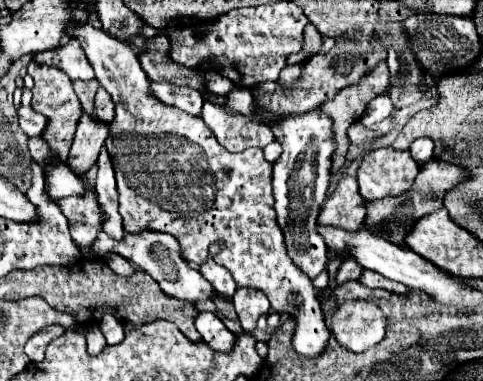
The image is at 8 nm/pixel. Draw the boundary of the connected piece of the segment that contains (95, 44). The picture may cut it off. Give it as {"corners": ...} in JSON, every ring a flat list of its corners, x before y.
{"corners":[[84,24,84,26,80,26,80,28,74,28,74,30,70,32,70,36,74,36,74,38,80,40,82,48,84,48,84,52,86,52,86,56,88,56,88,60,90,60,94,72,96,72,96,78,98,78,100,86,108,90,108,94,112,96,112,100,114,100,114,104,116,104,116,116,114,116,114,120,112,120,112,128,110,128,110,136,108,136,108,140,106,140,106,148,108,148,108,152,110,152,110,158,112,158,112,164,114,164,114,170,116,170,116,182,118,182,118,194,120,194,120,214,122,214,122,218,124,218,124,228,126,228,128,232,136,232,136,230,140,230,140,228,152,228,152,230,160,230,160,232,174,234,174,236,178,238,180,246,182,246,182,256,184,256,184,260,188,260,188,262,194,264,194,266,200,266,200,264,206,262,206,258,208,258,208,246,210,246,212,242,224,240,224,248,222,248,220,254,214,256,214,262,230,270,230,274,232,274,236,286,246,286,246,288,262,290,262,292,268,296,271,305,269,314,272,313,273,308,276,312,286,312,281,313,281,317,287,317,289,316,288,314,290,314,292,320,294,320,294,324,296,324,294,336,292,336,292,348,294,348,296,354,302,356,302,358,308,358,308,360,318,358,318,356,326,350,326,346,328,346,330,330,326,328,324,312,322,312,322,306,320,306,320,300,318,300,318,292,316,292,314,286,312,286,312,280,310,280,308,276,304,276,304,272,300,272,300,268,296,268,294,262,292,262,292,260,288,258,288,254,286,254,284,236,282,236,282,230,280,230,280,226,278,226,278,222,276,222,274,198,272,198,272,168,274,168,274,164,270,164,270,162,264,158,264,154,262,154,260,148,248,148,248,150,238,152,238,154,228,152,224,146,218,144,218,140,212,136,212,130,204,124,204,120,200,120,200,116,192,116,192,114,188,114,188,112,184,112,184,110,172,108,172,106,164,104,162,100,158,100,156,94,154,94,152,88,150,88,150,86,152,86,152,80,148,80,146,72,142,70,142,66,140,66,140,62,138,62,138,56,132,52,132,46,130,46,126,40,118,40,118,38,114,38,114,36,108,36,106,32,96,30,96,28,92,28,90,24]]}

